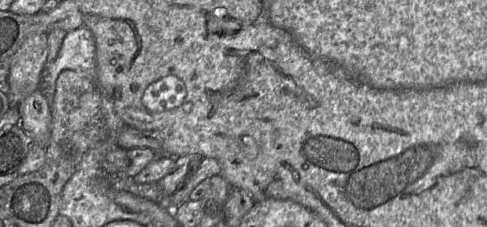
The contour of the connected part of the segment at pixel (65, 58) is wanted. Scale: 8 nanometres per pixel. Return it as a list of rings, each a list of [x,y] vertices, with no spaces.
[[[87,27],[67,32],[57,58],[49,65],[46,61],[40,90],[49,105],[53,102],[56,80],[63,70],[73,70],[88,79],[97,78],[95,38]]]

